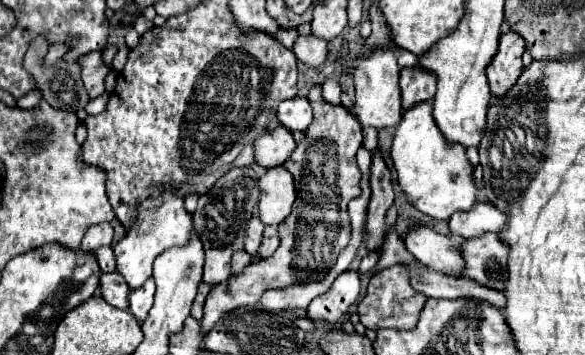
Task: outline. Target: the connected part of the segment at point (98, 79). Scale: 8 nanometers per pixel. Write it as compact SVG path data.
M91 51L87 55L79 57L79 67L81 67L81 77L85 83L85 89L91 99L99 97L105 91L105 77L111 71L103 63L103 53L101 51Z

